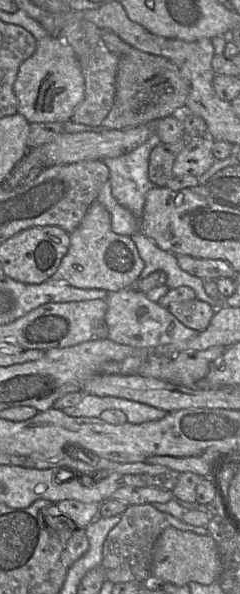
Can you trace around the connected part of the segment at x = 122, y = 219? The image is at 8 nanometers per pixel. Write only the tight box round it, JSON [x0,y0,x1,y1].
[96,179,139,237]

